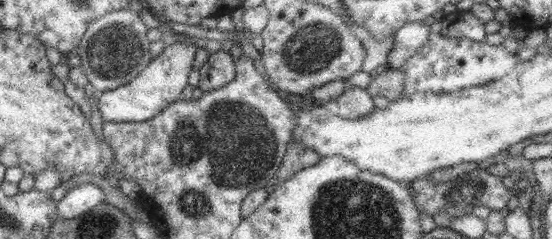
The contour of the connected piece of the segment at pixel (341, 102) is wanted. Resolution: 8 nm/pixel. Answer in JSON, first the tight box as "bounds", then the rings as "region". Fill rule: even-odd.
{"bounds":[322,85,373,119],"region":[[[348,85],[339,97],[322,103],[331,113],[345,119],[359,119],[373,109],[373,99],[365,88]]]}

